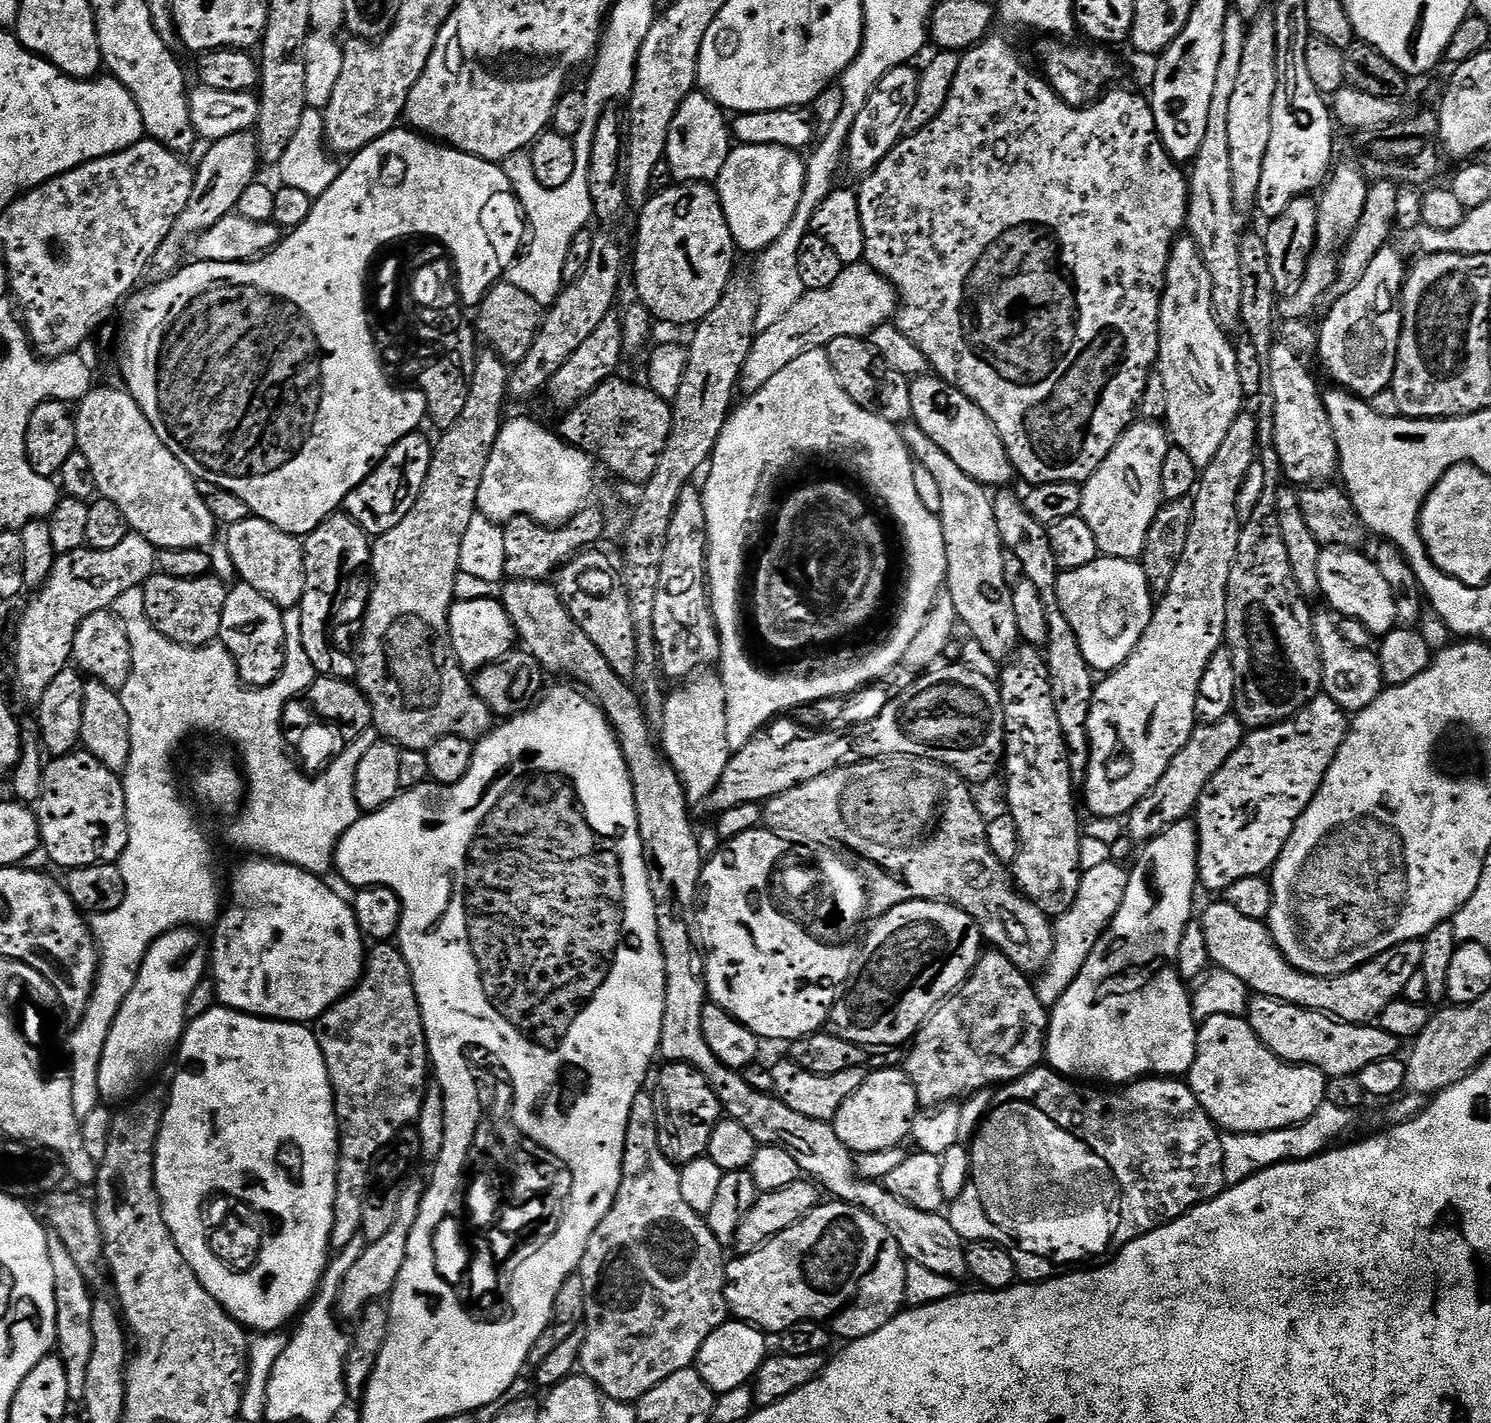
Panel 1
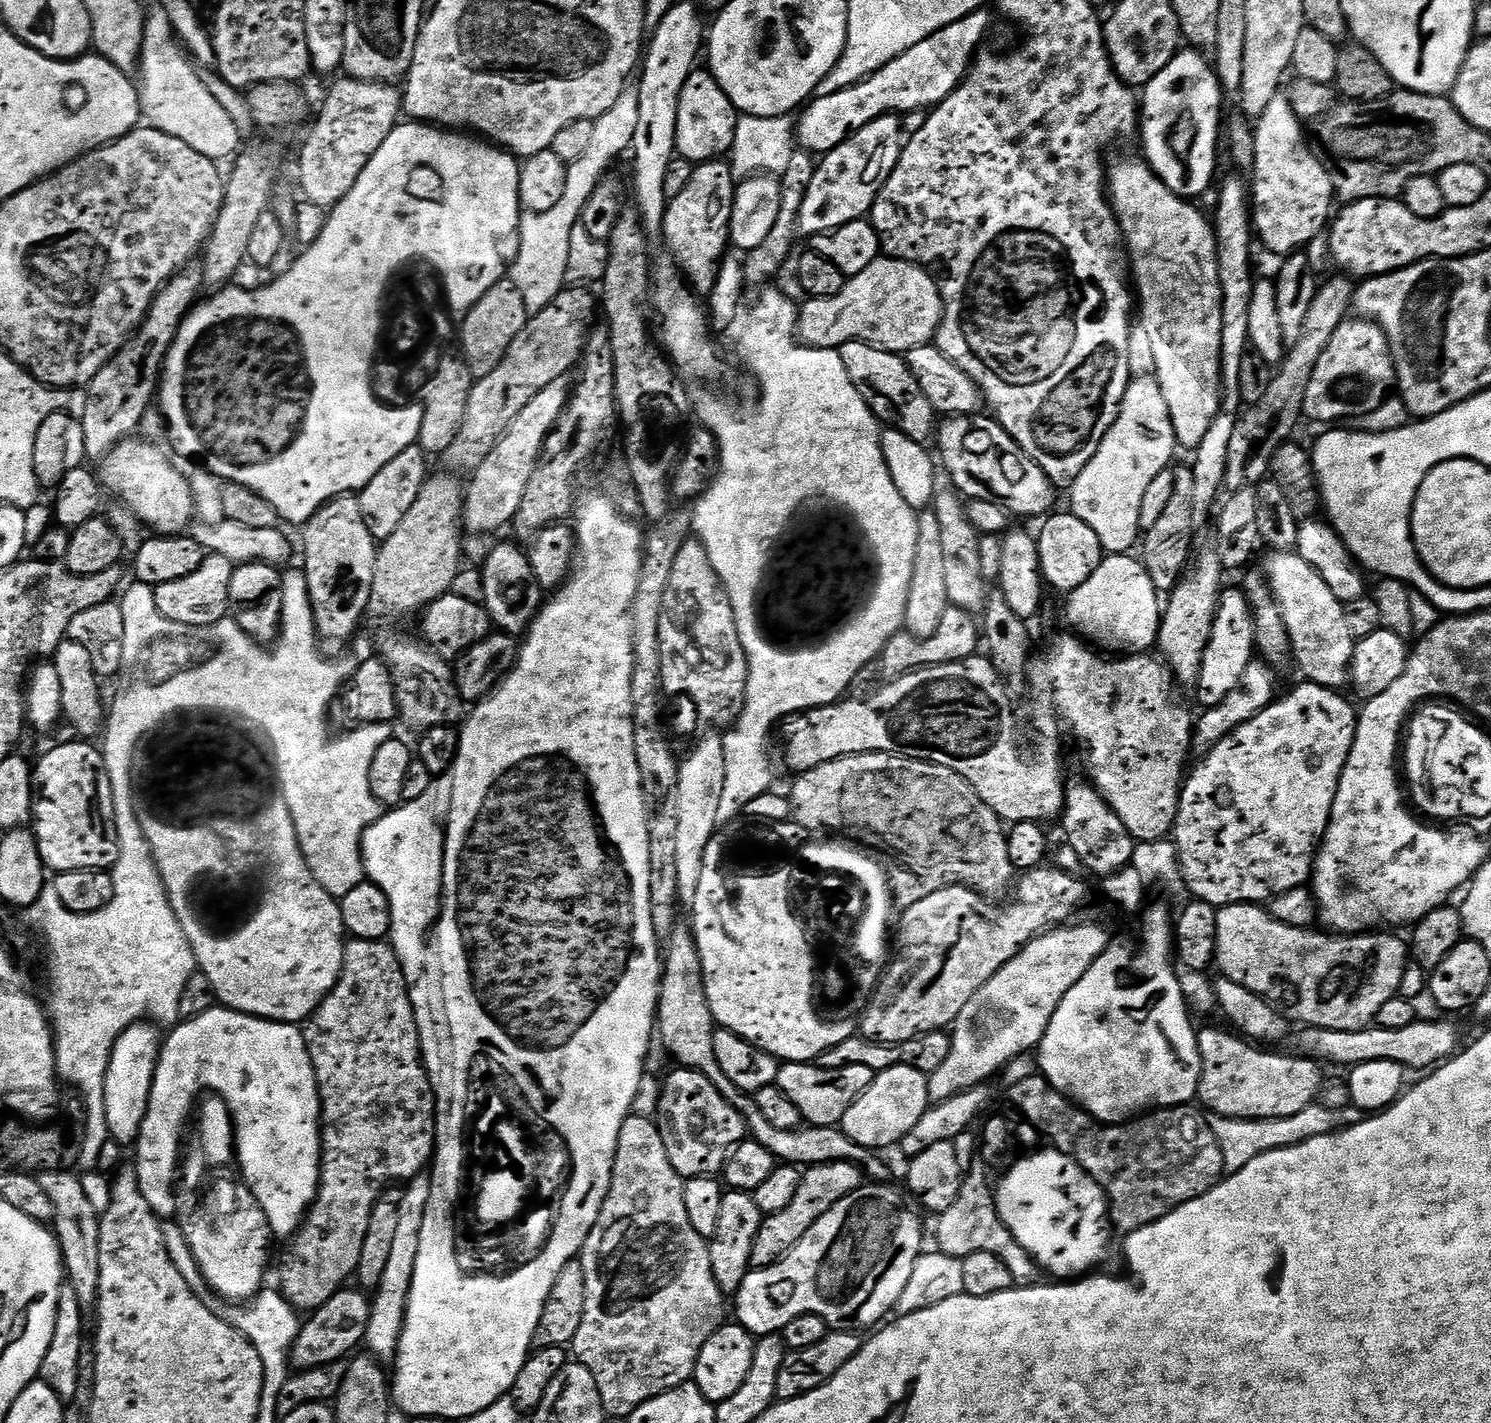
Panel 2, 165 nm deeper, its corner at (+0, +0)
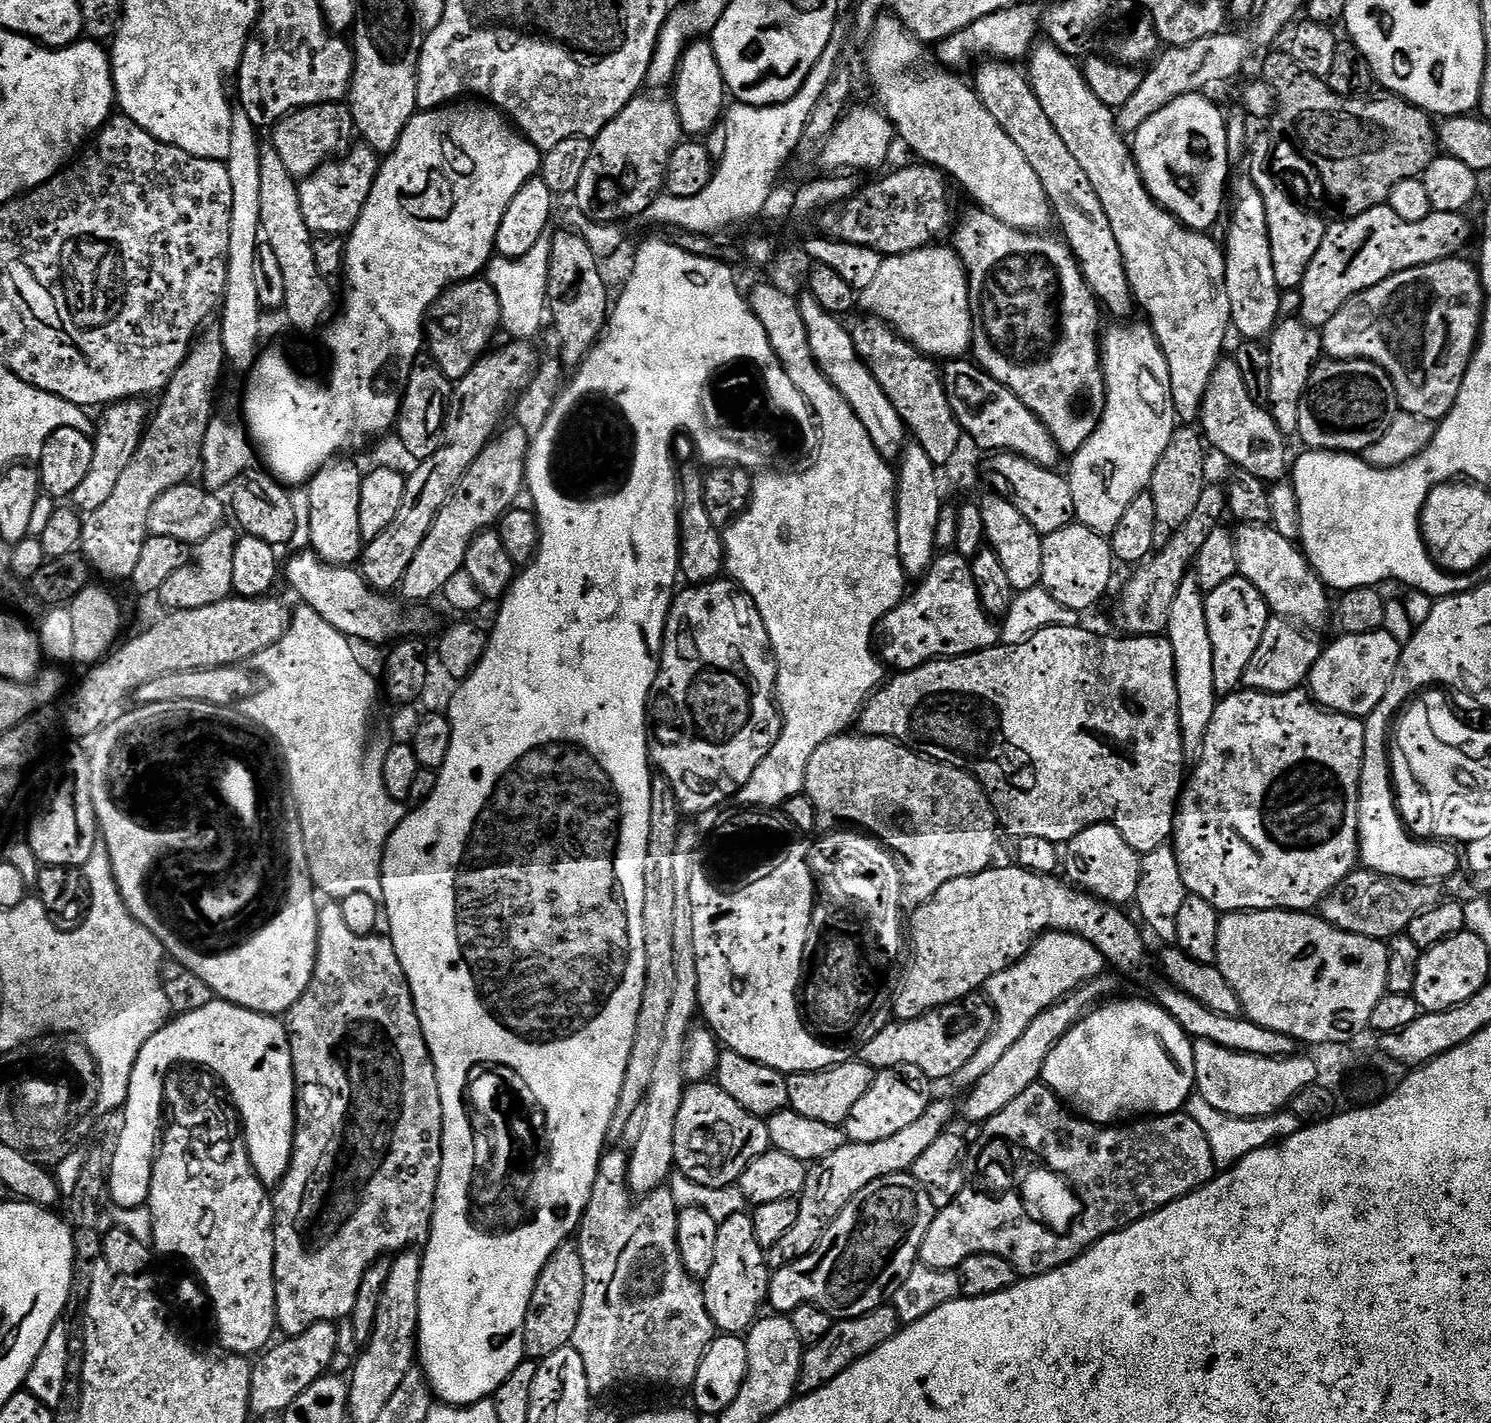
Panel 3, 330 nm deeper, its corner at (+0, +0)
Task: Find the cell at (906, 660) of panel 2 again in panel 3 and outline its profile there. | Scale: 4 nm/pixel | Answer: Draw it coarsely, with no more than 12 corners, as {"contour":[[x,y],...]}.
{"contour":[[940,554],[876,624],[897,673],[997,647],[972,566]]}

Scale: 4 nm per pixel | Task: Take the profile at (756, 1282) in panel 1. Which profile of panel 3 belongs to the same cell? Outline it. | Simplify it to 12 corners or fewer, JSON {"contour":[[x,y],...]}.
{"contour":[[908,1172],[870,1182],[768,1282],[776,1314],[893,1299],[937,1208]]}

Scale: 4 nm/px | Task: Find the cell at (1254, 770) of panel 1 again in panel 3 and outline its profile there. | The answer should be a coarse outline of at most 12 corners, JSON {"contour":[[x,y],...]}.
{"contour":[[1225,695],[1178,805],[1187,891],[1312,910],[1360,859],[1363,719]]}

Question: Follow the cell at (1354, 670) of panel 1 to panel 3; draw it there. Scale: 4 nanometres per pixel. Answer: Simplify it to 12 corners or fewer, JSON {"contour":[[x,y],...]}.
{"contour":[[1271,526],[1234,532],[1239,575],[1277,617],[1329,627],[1329,589]]}

